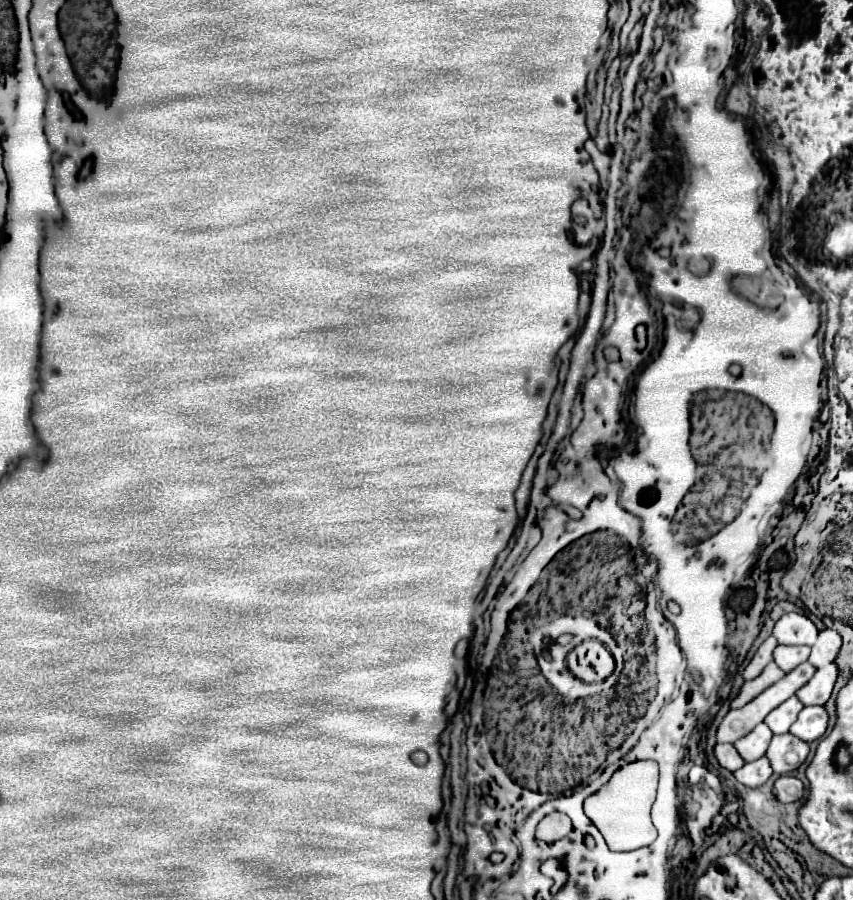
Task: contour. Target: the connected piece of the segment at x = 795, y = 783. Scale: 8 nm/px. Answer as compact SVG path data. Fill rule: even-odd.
M782 775L774 781L772 793L780 803L794 803L794 801L802 799L804 785L802 785L800 779L796 779L792 775Z

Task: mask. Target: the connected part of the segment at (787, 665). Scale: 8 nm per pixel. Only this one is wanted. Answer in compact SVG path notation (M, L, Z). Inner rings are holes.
M778 645L774 649L774 663L782 671L792 671L798 663L808 661L810 647L792 647L792 645Z

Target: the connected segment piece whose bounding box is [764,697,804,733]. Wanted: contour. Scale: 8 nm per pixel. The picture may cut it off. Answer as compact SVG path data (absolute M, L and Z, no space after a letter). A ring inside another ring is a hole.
M790 697L784 703L780 703L774 711L770 711L766 715L766 725L772 729L772 733L788 733L790 723L794 723L794 719L798 717L798 711L804 705L798 703L798 697Z

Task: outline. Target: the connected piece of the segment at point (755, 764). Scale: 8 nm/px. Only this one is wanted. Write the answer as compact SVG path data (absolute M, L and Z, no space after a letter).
M766 757L744 763L740 769L734 771L736 781L746 787L758 787L758 785L766 783L770 779L770 775L772 775L772 771L770 771L770 763L766 763Z

